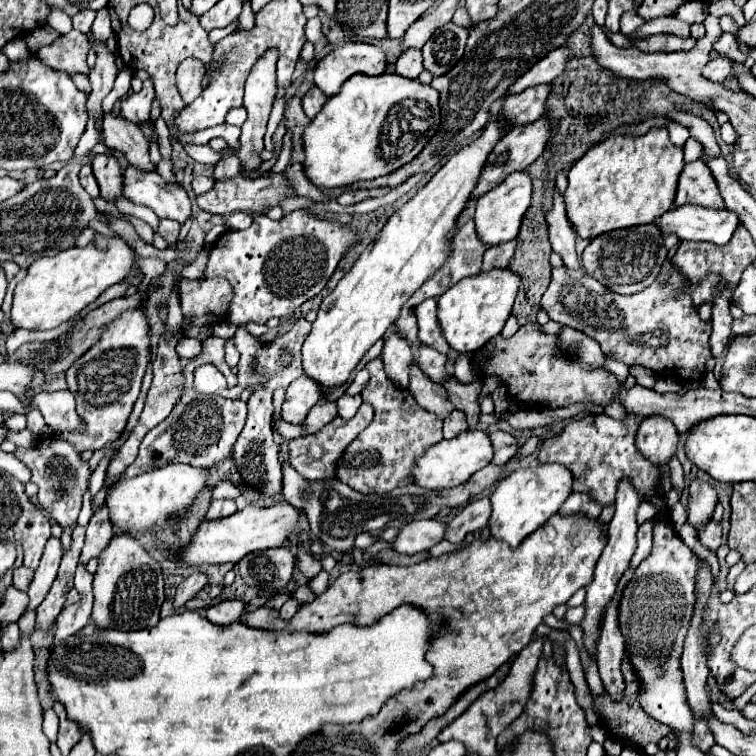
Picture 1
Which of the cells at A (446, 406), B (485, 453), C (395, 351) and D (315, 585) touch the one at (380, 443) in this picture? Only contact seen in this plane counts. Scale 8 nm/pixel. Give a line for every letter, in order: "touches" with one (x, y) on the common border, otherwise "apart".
A: touches (423, 407)
B: touches (420, 455)
C: touches (388, 377)
D: apart

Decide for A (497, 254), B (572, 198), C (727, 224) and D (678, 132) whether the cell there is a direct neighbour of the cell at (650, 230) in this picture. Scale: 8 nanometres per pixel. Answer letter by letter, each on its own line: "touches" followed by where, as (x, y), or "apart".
A: apart
B: touches (622, 228)
C: touches (659, 228)
D: apart

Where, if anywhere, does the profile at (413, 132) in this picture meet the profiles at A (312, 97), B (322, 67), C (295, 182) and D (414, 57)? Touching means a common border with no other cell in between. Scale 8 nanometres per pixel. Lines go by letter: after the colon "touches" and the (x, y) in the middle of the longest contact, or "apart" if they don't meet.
A: touches (320, 109)
B: touches (351, 76)
C: touches (307, 177)
D: touches (403, 76)

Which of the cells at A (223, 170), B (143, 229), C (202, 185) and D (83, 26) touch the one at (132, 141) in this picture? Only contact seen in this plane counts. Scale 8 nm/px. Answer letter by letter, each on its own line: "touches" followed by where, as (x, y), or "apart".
A: apart
B: apart
C: apart
D: apart

